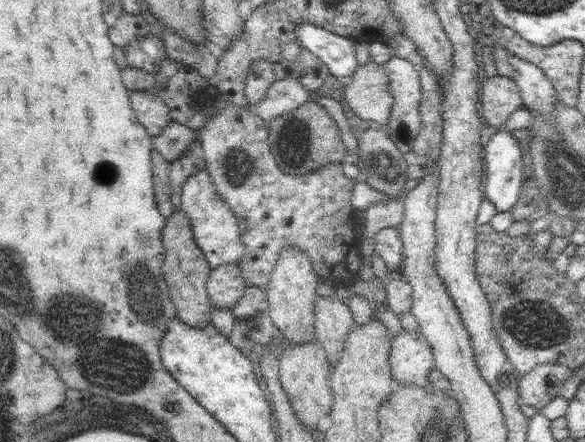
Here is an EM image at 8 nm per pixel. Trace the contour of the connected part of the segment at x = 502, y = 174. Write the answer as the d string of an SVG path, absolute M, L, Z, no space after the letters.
M502 130L492 134L484 146L484 178L482 178L482 196L488 198L496 212L510 210L522 188L522 158L518 142L510 132Z

